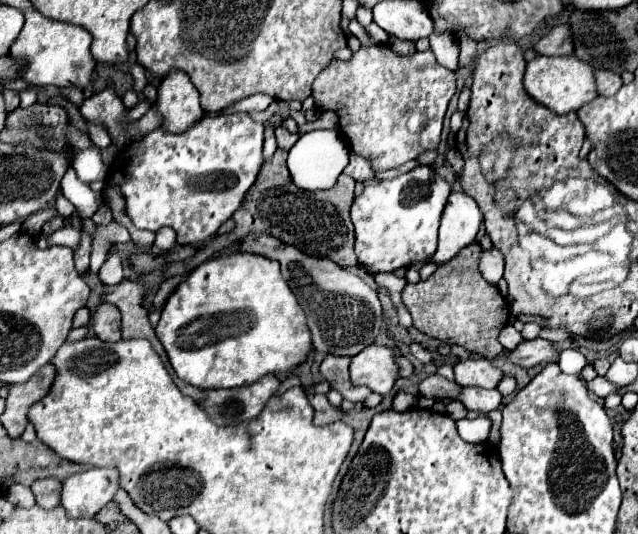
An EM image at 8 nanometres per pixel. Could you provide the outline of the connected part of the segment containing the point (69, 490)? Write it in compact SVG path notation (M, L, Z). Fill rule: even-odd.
M116 466L90 468L64 480L62 506L70 518L94 518L102 506L114 500L118 490L120 474Z

